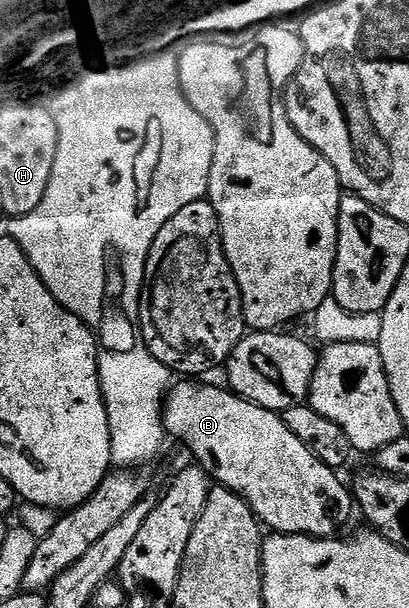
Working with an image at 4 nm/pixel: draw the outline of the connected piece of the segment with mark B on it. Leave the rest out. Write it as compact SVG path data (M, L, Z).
M179 381L167 392L163 404L163 425L168 436L180 439L191 450L196 464L202 467L218 486L237 493L250 505L264 528L280 535L311 535L330 539L351 519L353 495L338 479L336 468L325 465L285 425L282 414L270 411L248 399L242 399L222 386L210 387L207 381Z

